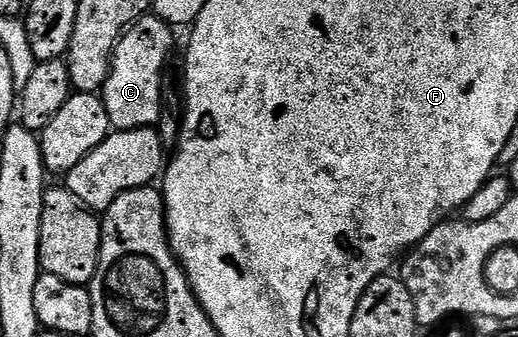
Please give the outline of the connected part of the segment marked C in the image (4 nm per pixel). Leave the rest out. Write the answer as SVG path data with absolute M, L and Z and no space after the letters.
M144 16L123 32L123 37L115 46L115 55L111 57L109 80L105 80L101 97L105 104L105 112L109 112L109 120L115 130L136 130L146 126L154 127L163 111L163 80L167 66L167 57L175 46L172 27L154 16Z

